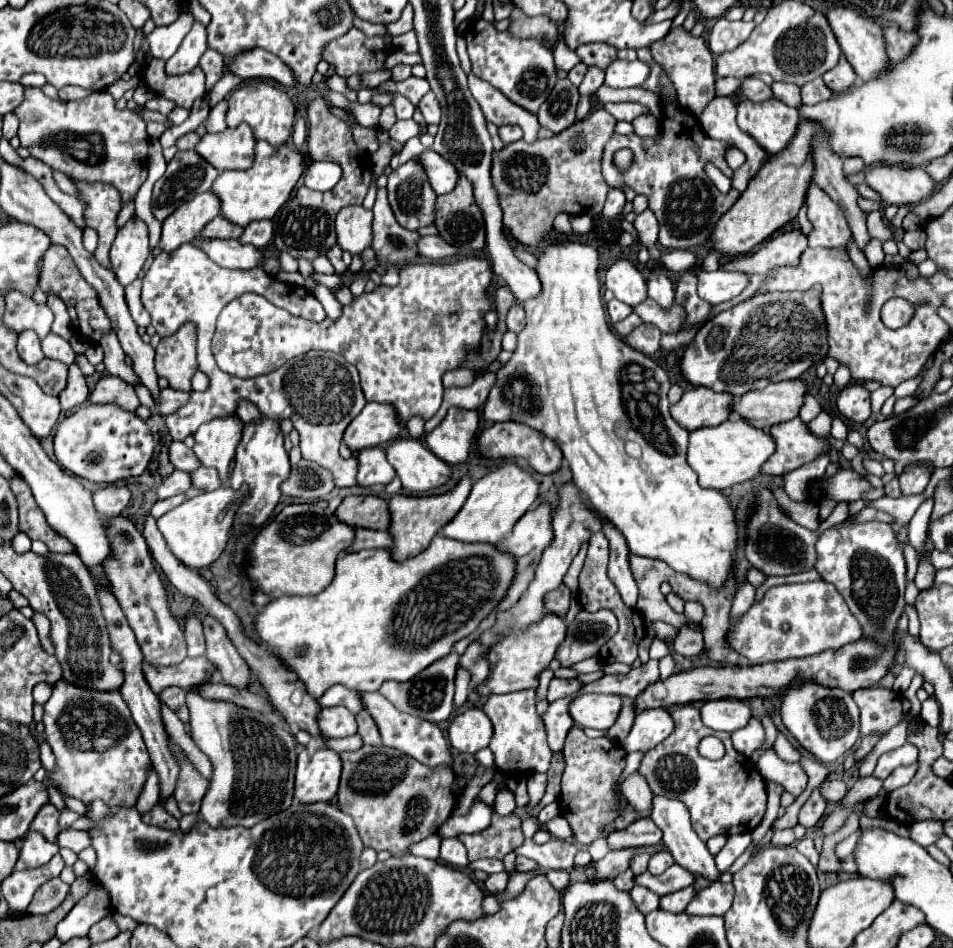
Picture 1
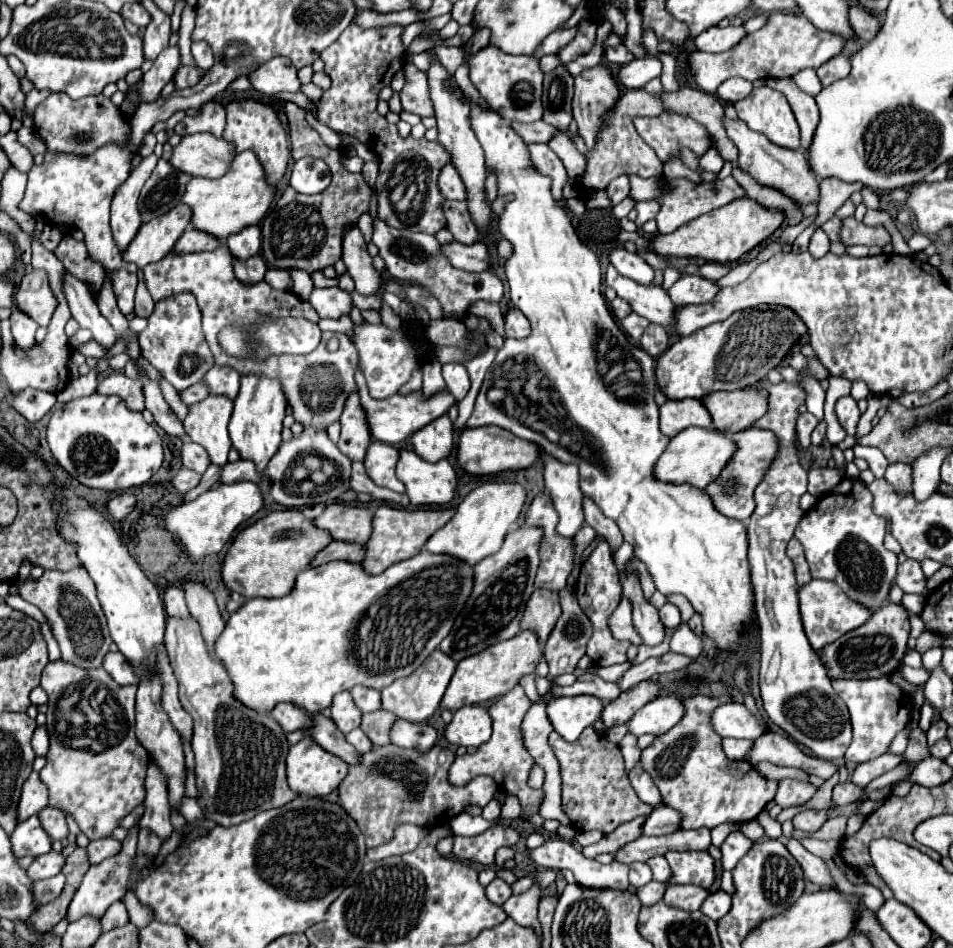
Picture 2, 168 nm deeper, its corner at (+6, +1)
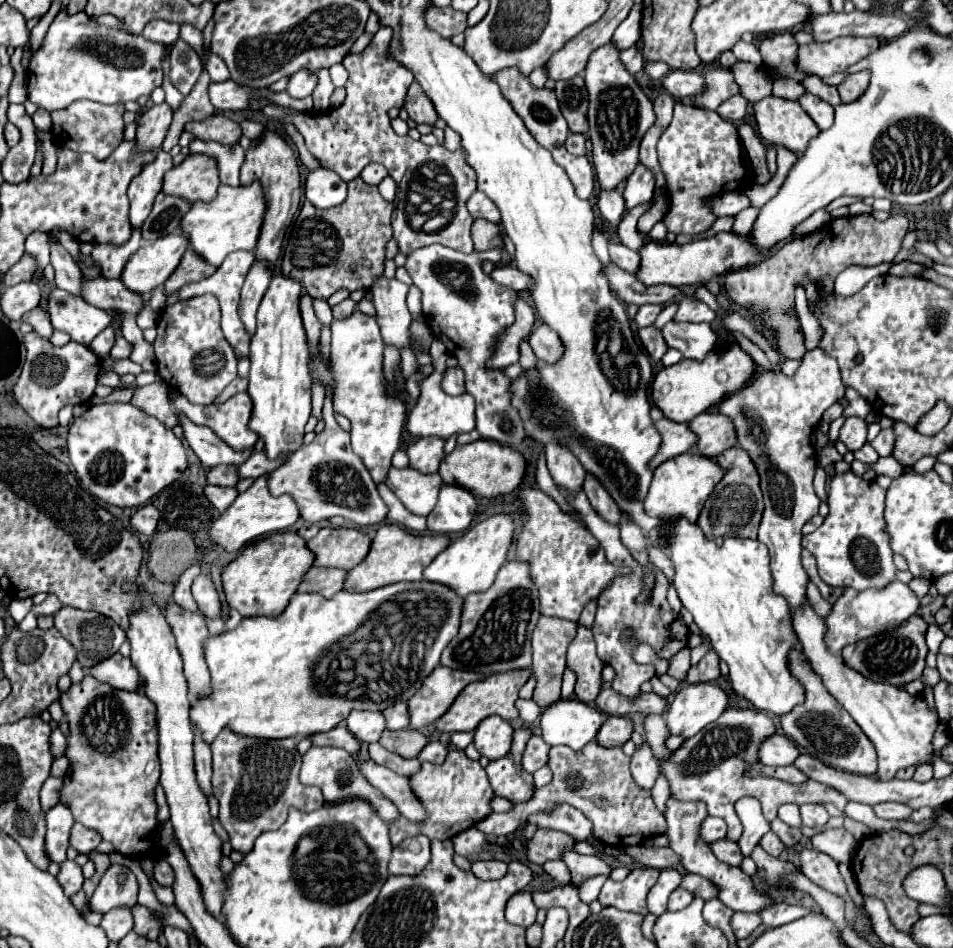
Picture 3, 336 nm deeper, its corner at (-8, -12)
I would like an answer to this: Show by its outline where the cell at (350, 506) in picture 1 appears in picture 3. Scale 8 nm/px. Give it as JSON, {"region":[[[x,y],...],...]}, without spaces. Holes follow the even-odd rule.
{"region":[[[321,528],[317,536],[307,542],[307,548],[313,552],[313,566],[319,568],[339,568],[351,570],[355,564],[367,556],[371,538],[353,528]]]}

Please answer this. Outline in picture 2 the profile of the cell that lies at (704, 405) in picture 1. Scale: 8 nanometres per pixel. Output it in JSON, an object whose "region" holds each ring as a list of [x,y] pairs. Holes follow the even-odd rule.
{"region":[[[677,399],[659,407],[661,431],[675,437],[685,427],[711,427],[711,417],[701,399]]]}

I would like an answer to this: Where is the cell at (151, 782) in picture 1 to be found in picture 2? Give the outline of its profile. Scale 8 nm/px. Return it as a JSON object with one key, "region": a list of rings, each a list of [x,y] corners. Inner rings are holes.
{"region":[[[139,821],[135,823],[135,827],[129,829],[125,841],[123,841],[123,853],[121,855],[115,855],[115,857],[109,857],[105,861],[101,861],[99,865],[91,865],[89,871],[85,873],[71,905],[69,905],[69,911],[67,911],[67,921],[69,923],[75,923],[77,919],[81,917],[101,917],[111,903],[115,901],[121,901],[123,895],[125,895],[125,883],[127,883],[127,877],[129,877],[129,867],[125,867],[125,863],[129,863],[129,859],[135,855],[135,849],[137,849],[137,831],[139,831]]]}

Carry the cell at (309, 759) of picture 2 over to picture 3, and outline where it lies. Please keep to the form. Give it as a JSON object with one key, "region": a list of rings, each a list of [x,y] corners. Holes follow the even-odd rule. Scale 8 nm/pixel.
{"region":[[[311,746],[309,752],[303,756],[303,764],[301,764],[301,774],[299,780],[305,786],[317,786],[323,796],[325,802],[333,804],[339,800],[347,800],[347,798],[367,798],[369,804],[375,808],[375,812],[385,820],[385,822],[393,822],[399,818],[399,810],[395,808],[395,804],[391,804],[391,800],[387,800],[377,788],[373,788],[371,784],[367,784],[365,776],[359,772],[359,766],[355,762],[355,758],[335,746]]]}

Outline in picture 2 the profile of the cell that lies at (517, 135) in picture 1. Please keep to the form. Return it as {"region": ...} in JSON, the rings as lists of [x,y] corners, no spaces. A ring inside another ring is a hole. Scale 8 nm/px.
{"region":[[[535,121],[535,123],[511,123],[513,131],[525,141],[525,143],[531,143],[531,141],[537,141],[537,143],[547,143],[555,133],[557,129],[549,127],[547,123],[543,121]]]}

